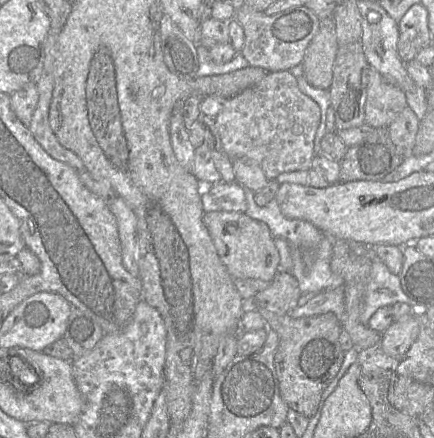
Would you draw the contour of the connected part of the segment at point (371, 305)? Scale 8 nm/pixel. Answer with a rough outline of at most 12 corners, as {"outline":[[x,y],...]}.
{"outline":[[374,259],[360,323],[369,326],[379,308],[415,303],[399,275]]}

